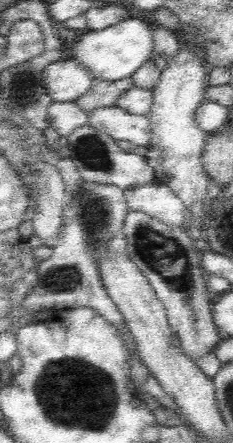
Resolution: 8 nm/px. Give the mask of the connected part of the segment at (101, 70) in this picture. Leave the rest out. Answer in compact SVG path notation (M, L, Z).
M127 19L107 29L89 31L81 35L79 41L73 41L75 43L73 59L79 65L83 65L83 69L87 69L97 81L129 79L131 73L137 73L137 69L141 69L141 65L145 65L145 61L149 61L155 51L153 49L153 29L155 25L145 25L143 21Z

